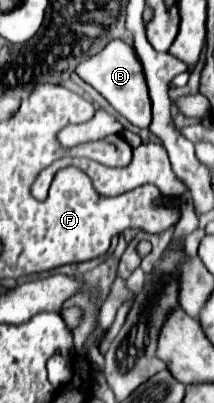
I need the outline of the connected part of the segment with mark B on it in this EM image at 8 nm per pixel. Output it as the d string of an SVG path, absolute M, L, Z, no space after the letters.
M111 40L107 48L103 48L99 54L91 56L89 60L81 62L75 72L81 80L85 80L89 86L93 86L121 116L125 116L131 124L139 128L147 128L151 124L151 100L147 92L145 72L141 62L137 60L135 50L125 44L123 40Z

